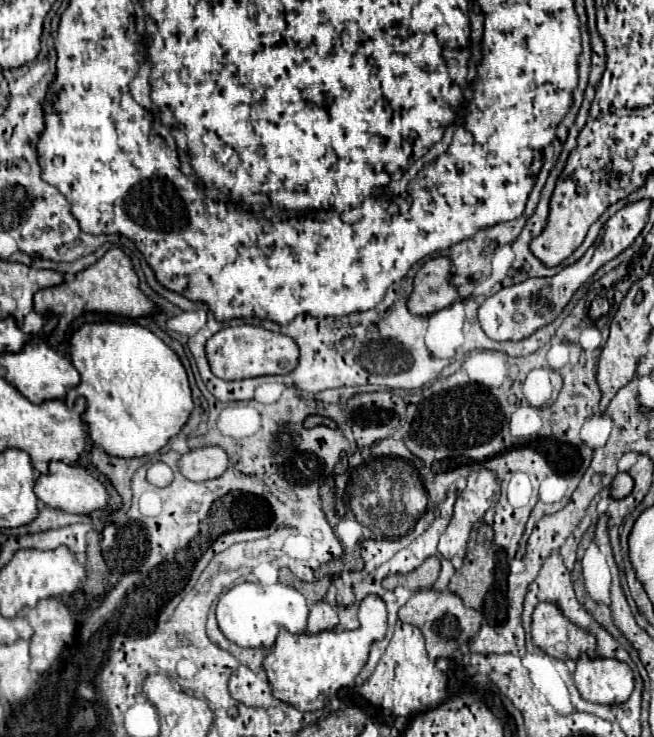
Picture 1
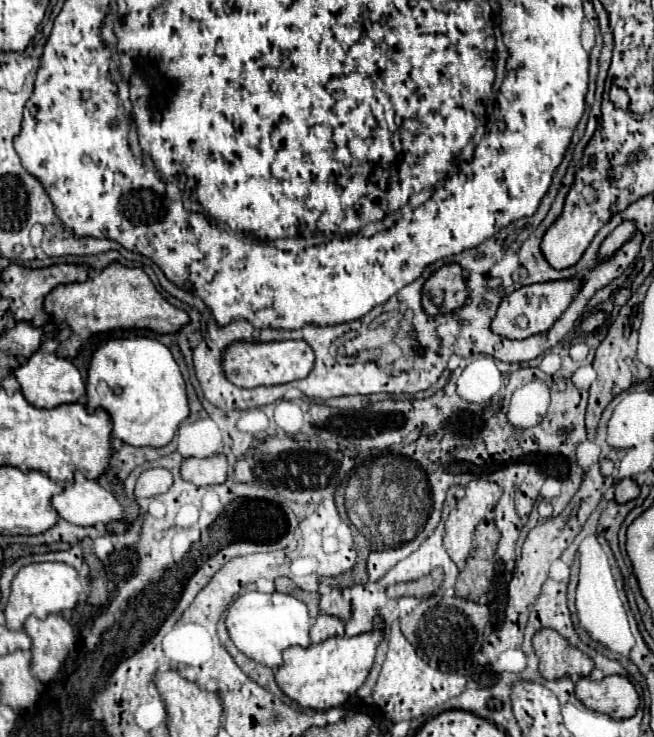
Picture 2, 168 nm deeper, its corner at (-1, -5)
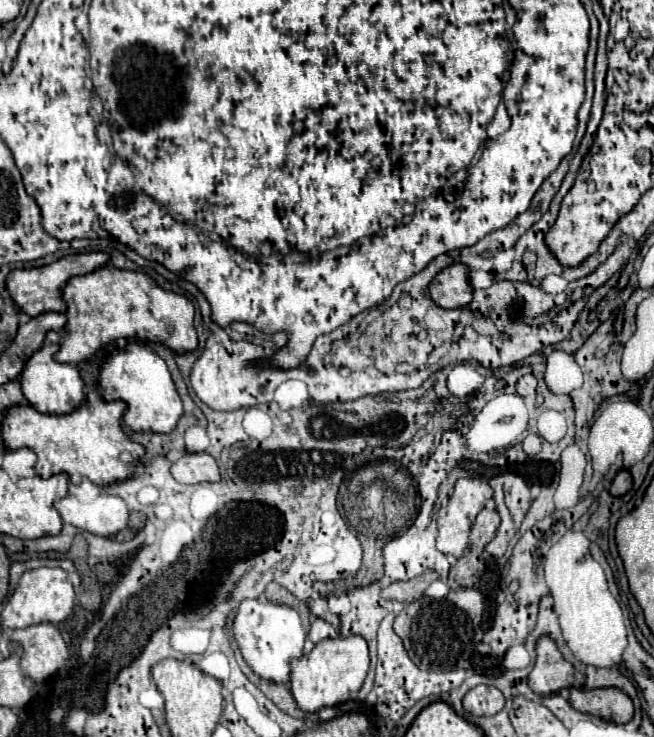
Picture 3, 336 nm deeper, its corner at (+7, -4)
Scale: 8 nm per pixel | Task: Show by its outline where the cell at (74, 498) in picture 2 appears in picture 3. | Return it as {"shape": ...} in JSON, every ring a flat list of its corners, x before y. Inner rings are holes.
{"shape":[[68,494,60,502,56,502,56,510,66,524,72,524,102,538,116,536,128,524,126,502,118,496,108,494,100,494,98,500,92,504,84,504,76,496]]}

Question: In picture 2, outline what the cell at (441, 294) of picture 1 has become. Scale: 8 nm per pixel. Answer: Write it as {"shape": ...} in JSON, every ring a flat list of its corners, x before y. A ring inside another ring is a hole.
{"shape":[[458,263,442,265,422,287,422,307,426,315,444,315,466,303,468,291]]}

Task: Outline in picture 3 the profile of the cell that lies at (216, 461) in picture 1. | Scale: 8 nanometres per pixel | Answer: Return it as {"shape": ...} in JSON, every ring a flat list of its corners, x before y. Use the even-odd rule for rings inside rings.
{"shape":[[184,454,172,464,172,476,182,484,218,482,220,470,210,454]]}

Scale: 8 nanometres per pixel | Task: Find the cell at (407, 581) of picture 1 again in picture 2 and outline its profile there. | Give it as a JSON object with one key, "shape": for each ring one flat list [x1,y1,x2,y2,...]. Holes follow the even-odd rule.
{"shape":[[434,569,430,571,428,575,416,579,416,581,408,581,408,583,396,583,396,585,390,585,386,589,386,595,390,599,398,599,398,597,404,597,404,595,412,595,412,597,428,597,432,593,436,593,436,589,440,587,444,579,444,573,442,569]]}

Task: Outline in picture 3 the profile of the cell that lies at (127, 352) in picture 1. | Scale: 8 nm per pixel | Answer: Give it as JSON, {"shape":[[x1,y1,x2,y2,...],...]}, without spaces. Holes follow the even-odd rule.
{"shape":[[128,344,124,352,110,356,100,370,100,386,104,398,124,400,128,404,124,424,134,432,172,432,182,416,182,400,176,392,168,366,148,346]]}

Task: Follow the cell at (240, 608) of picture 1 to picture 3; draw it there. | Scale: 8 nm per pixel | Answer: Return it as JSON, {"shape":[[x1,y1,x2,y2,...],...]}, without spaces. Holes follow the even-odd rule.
{"shape":[[244,600,234,618,232,632,244,660,254,670,254,674,258,674,260,678,272,684,288,684,290,662,296,658,302,658,302,648,306,640,306,632,294,608,278,606,272,602,262,604,260,600]]}

